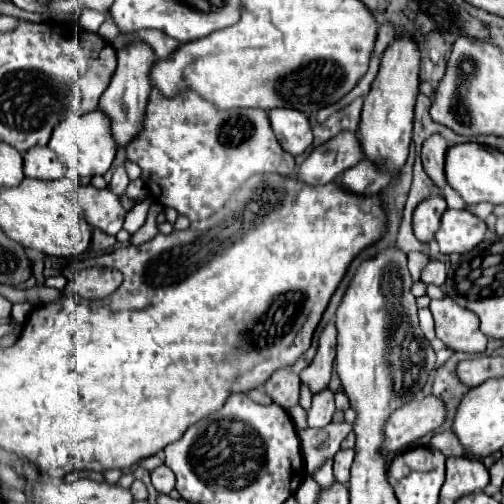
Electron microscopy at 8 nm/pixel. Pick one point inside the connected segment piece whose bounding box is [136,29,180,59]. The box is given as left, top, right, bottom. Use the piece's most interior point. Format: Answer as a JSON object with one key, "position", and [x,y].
{"position":[163,45]}

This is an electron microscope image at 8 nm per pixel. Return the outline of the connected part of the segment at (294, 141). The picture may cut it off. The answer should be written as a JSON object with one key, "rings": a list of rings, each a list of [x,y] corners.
{"rings":[[[272,109],[268,115],[278,143],[290,155],[300,155],[312,145],[312,129],[304,113],[296,109]]]}

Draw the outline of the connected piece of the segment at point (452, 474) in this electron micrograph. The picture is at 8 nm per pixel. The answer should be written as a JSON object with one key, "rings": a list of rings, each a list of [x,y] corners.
{"rings":[[[448,457],[446,459],[446,481],[442,485],[442,499],[460,499],[464,495],[482,491],[490,481],[488,469],[482,461],[470,457]]]}

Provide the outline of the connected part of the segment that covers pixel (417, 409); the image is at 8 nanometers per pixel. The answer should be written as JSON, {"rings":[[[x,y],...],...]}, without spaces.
{"rings":[[[434,395],[414,399],[402,405],[386,423],[386,443],[384,449],[388,453],[402,451],[412,445],[416,439],[432,433],[444,423],[446,405]]]}

